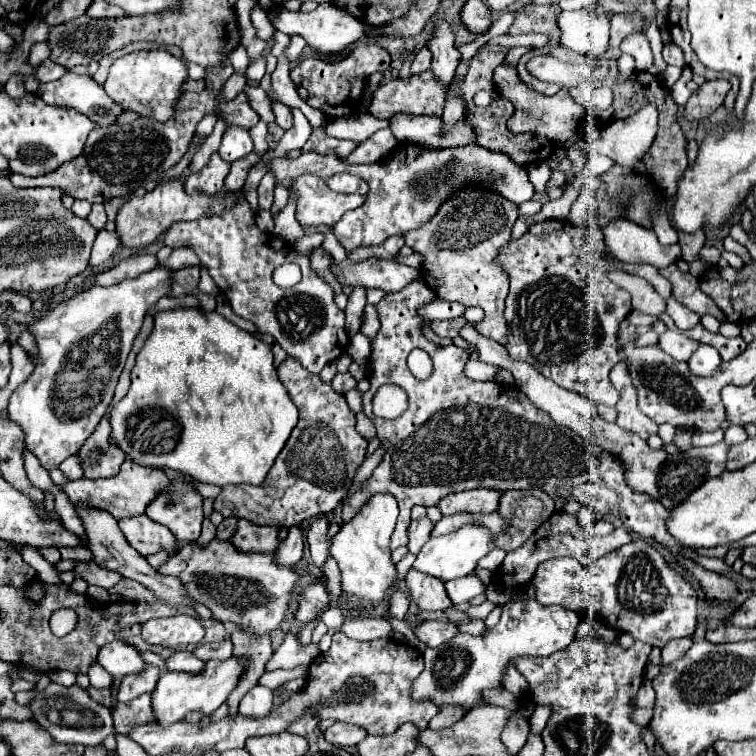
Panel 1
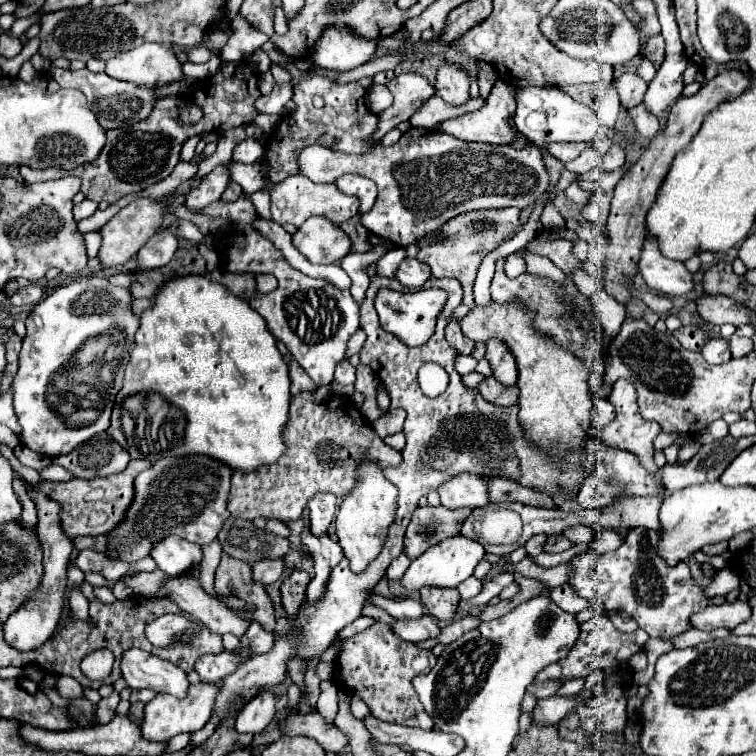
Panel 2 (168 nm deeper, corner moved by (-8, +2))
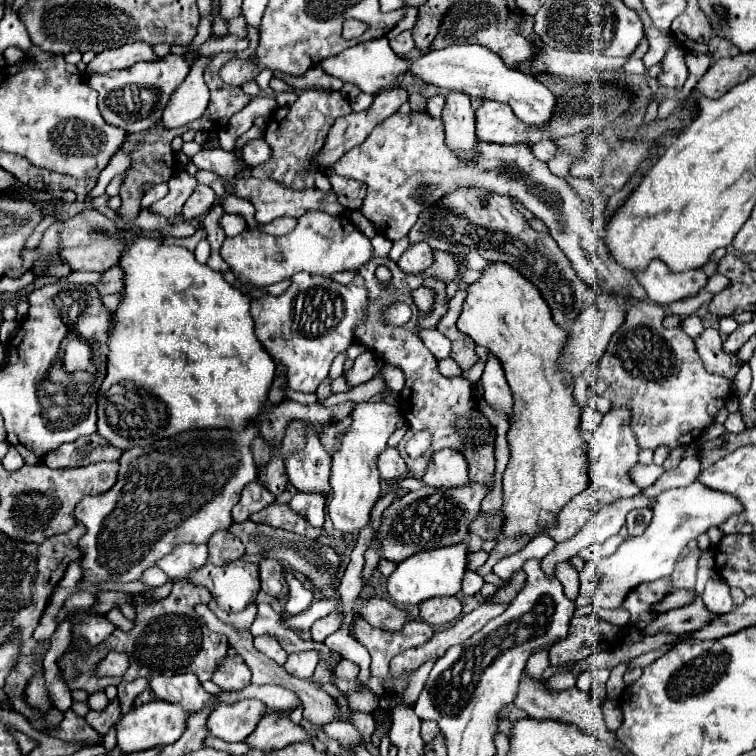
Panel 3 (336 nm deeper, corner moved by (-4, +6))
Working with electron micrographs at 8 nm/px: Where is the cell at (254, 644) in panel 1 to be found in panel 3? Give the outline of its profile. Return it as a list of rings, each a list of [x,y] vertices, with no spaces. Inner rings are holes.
[[[226,530],[216,532],[212,536],[212,540],[208,540],[208,548],[210,548],[208,562],[216,564],[216,566],[222,566],[226,562],[234,562],[234,560],[244,556],[244,546],[240,544],[240,540],[236,540]]]

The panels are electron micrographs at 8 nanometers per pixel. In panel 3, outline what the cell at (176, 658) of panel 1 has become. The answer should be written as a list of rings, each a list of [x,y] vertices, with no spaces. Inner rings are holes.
[[[240,654],[226,656],[212,674],[212,682],[222,690],[242,690],[250,684],[250,668],[244,664]]]

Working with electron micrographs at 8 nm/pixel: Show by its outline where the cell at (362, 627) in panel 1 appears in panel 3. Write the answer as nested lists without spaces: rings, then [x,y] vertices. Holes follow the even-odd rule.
[[[342,612],[330,614],[330,616],[326,616],[326,618],[320,618],[320,620],[314,622],[314,626],[310,628],[312,640],[314,640],[314,642],[324,642],[326,636],[334,634],[334,632],[342,626],[342,620],[344,620],[344,614],[342,614]]]

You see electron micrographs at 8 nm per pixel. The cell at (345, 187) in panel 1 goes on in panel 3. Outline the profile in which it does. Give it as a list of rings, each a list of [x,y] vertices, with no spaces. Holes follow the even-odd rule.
[[[330,174],[330,184],[344,208],[358,210],[362,206],[364,198],[366,198],[366,184],[344,178],[344,176],[336,176],[336,174]]]

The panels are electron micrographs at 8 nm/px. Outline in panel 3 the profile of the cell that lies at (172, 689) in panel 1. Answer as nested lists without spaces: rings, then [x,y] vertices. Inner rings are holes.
[[[152,698],[150,702],[142,704],[142,706],[134,706],[130,708],[120,722],[116,724],[116,732],[118,732],[118,746],[124,752],[138,752],[138,750],[148,750],[148,748],[158,748],[158,746],[166,746],[176,742],[186,728],[188,722],[188,712],[184,708],[180,708],[178,704],[170,704],[166,700],[160,698]]]

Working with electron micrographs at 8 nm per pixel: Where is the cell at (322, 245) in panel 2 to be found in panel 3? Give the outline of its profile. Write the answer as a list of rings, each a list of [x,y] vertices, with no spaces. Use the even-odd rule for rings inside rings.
[[[312,210],[300,216],[298,226],[286,236],[274,238],[260,230],[244,230],[234,238],[226,238],[220,252],[242,284],[252,282],[256,286],[268,286],[286,280],[296,272],[330,276],[340,270],[358,270],[370,260],[372,244],[354,224],[344,222],[342,216]]]

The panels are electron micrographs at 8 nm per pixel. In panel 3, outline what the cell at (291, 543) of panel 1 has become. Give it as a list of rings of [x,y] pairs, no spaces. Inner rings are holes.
[[[236,560],[228,566],[214,566],[208,562],[184,580],[192,582],[194,586],[208,588],[220,608],[244,610],[250,602],[256,600],[260,590],[258,576],[258,564]]]

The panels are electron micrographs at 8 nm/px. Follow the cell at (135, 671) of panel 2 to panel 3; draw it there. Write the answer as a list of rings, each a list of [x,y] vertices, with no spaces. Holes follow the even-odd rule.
[[[176,674],[172,678],[154,676],[150,678],[150,688],[158,698],[180,704],[190,714],[198,712],[208,700],[212,700],[212,696],[204,692],[194,674]]]

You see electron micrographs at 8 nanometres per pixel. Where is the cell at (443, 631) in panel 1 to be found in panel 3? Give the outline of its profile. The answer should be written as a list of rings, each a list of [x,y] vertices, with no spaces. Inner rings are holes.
[[[372,598],[368,604],[362,608],[362,618],[368,620],[372,626],[386,630],[386,632],[400,632],[406,622],[410,622],[410,612],[404,608],[398,608],[396,604],[382,600],[382,598]]]

